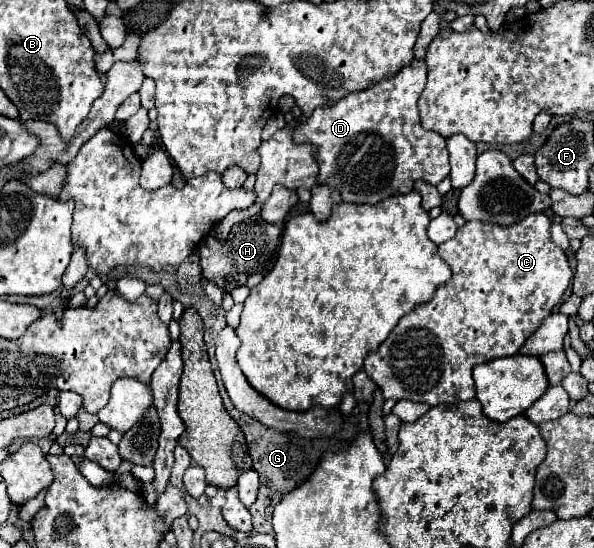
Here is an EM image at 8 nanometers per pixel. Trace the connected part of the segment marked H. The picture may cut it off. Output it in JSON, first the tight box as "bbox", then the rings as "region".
{"bbox":[200,217,282,293],"region":[[[250,217],[232,227],[224,243],[218,241],[202,241],[200,245],[200,267],[202,277],[212,281],[224,293],[234,291],[240,285],[246,285],[246,279],[252,273],[268,273],[274,265],[274,255],[280,245],[282,229],[278,225],[260,221],[260,217]]]}

